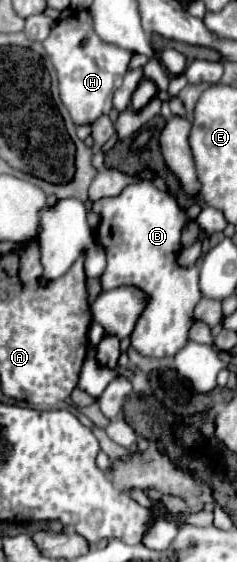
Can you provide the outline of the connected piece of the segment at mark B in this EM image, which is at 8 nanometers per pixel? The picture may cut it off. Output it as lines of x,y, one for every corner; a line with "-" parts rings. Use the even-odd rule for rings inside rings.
152,176
130,184
120,196
100,198
92,202
92,212
98,214
98,242
106,250
108,266
100,276
102,292
118,286
134,286
148,298
144,312
140,314
132,330
132,348
148,358
176,356
186,344
194,324
194,308
202,294
198,288
198,266
180,266
178,254
182,250
182,230
187,215
178,208
176,200
152,184

